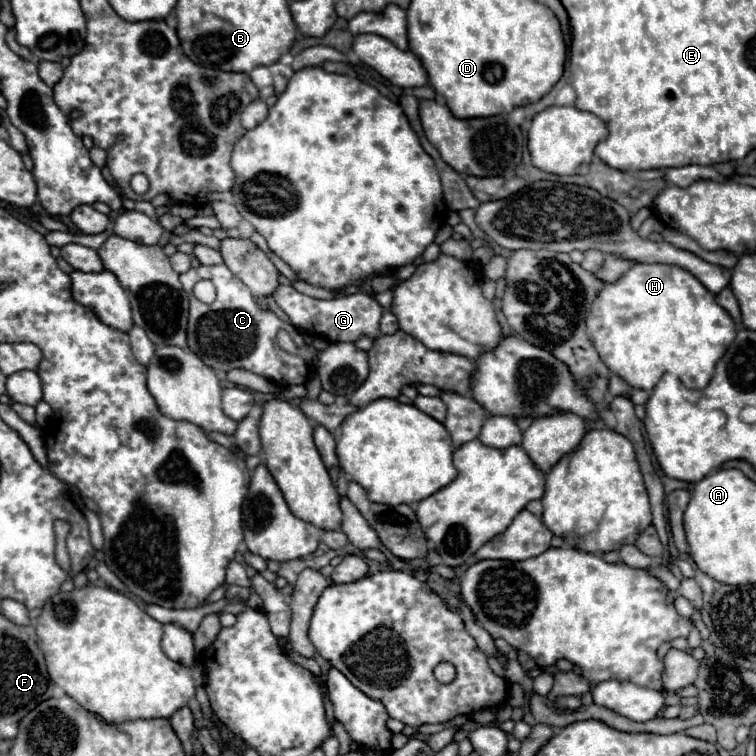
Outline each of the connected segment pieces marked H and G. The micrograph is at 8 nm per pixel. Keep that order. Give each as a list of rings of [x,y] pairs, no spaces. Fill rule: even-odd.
[[[634,264],[618,282],[606,284],[604,292],[594,300],[588,314],[588,336],[592,336],[604,364],[634,388],[652,390],[660,376],[670,372],[678,376],[686,388],[702,390],[710,382],[716,362],[732,344],[736,324],[730,314],[718,306],[714,294],[690,272],[666,264]]]
[[[280,286],[274,292],[274,302],[286,312],[286,316],[296,328],[300,328],[302,332],[310,332],[312,336],[326,338],[328,342],[354,342],[360,336],[370,336],[370,338],[380,336],[380,318],[384,310],[372,296],[364,292],[332,300],[316,300],[306,294],[300,294],[292,286]]]

